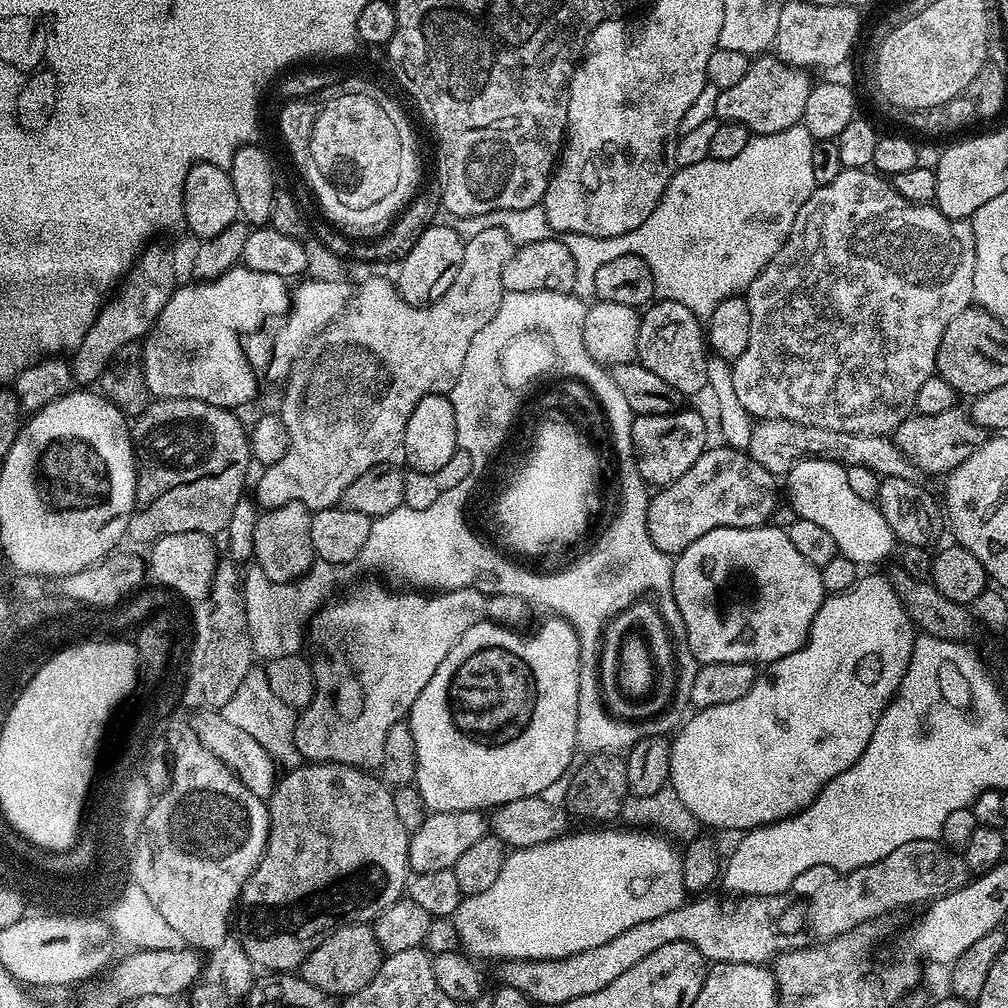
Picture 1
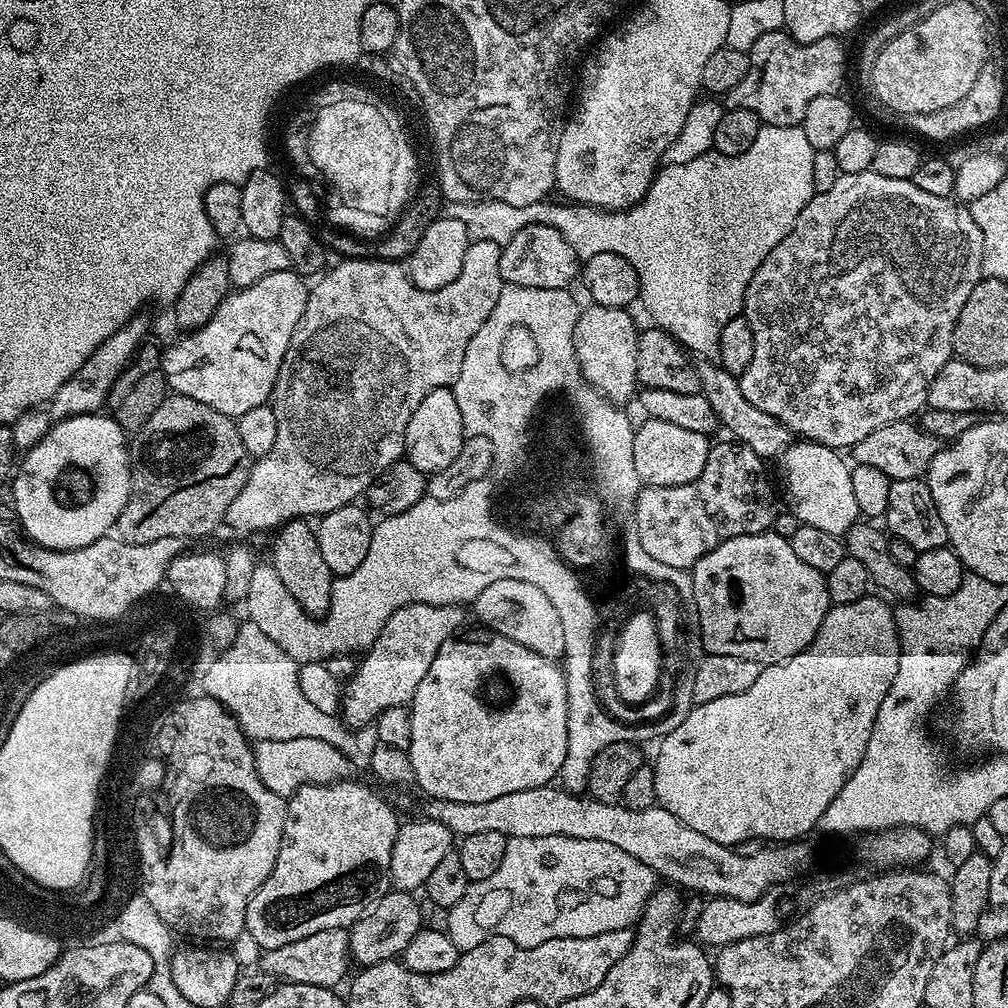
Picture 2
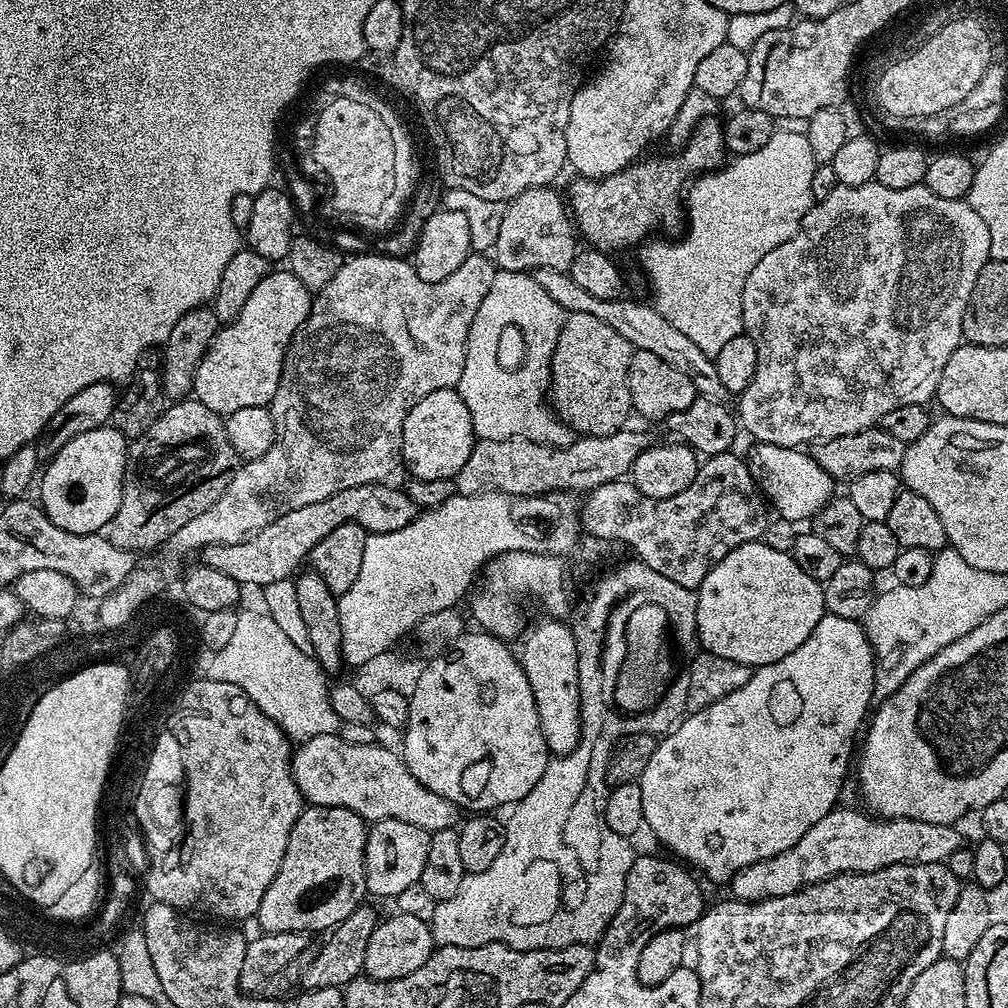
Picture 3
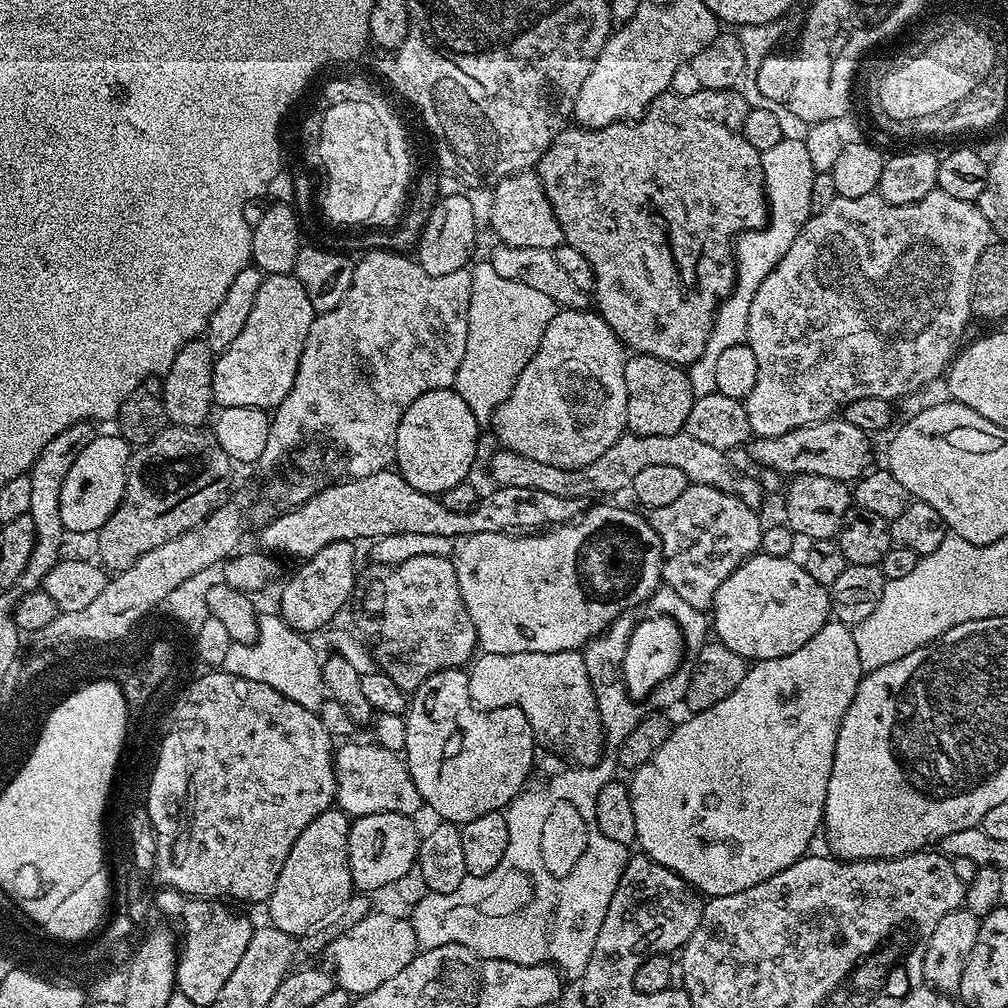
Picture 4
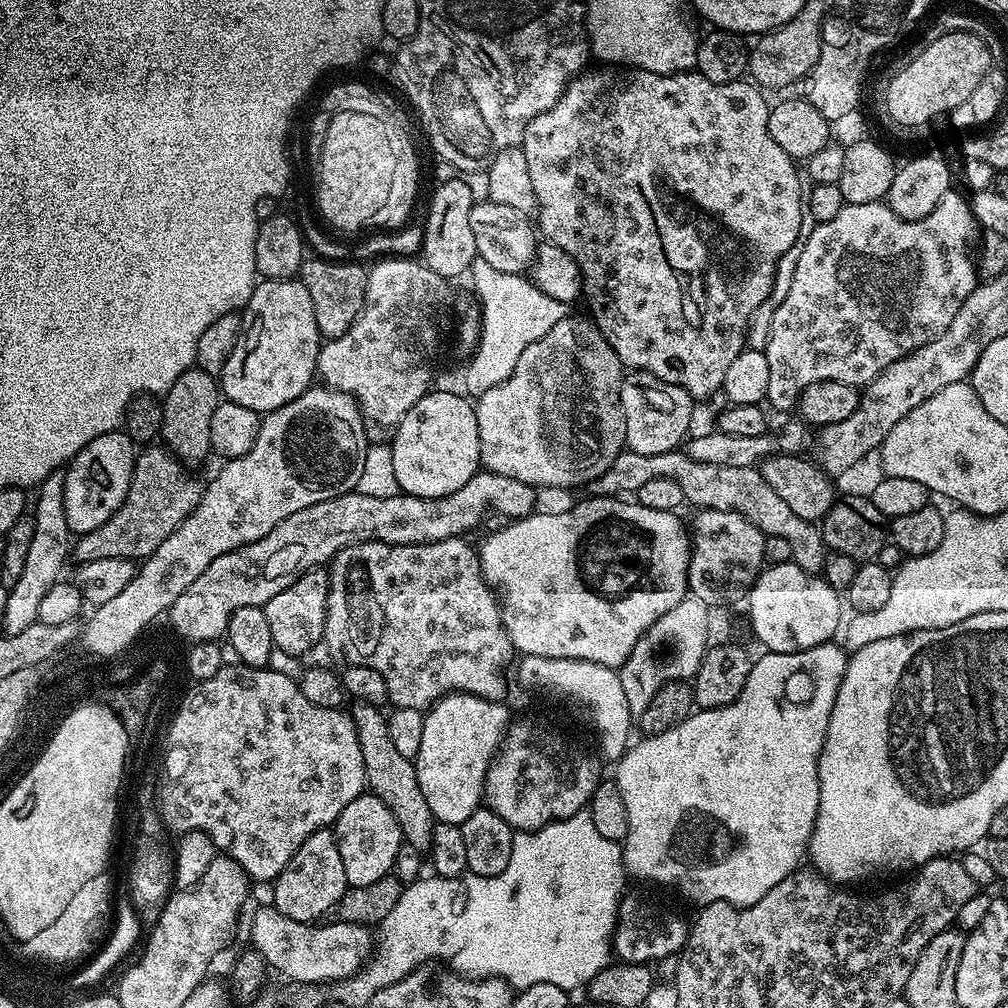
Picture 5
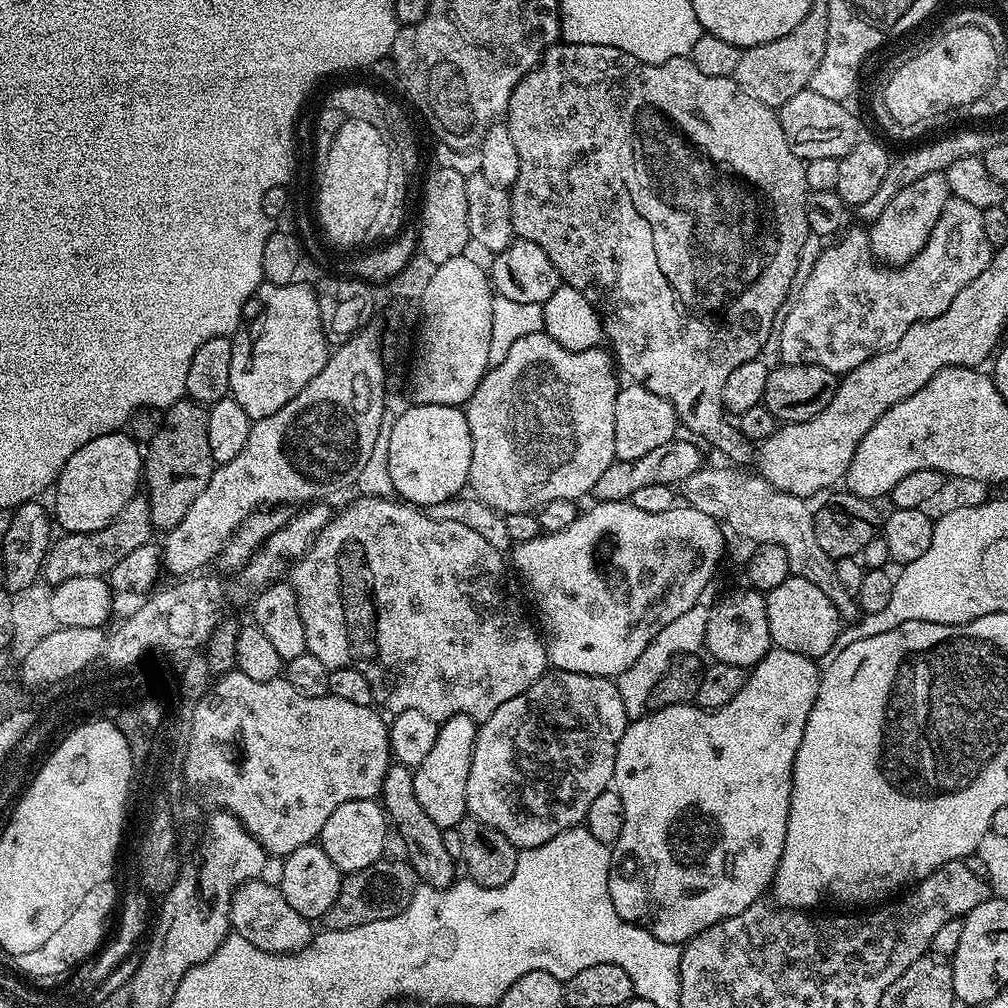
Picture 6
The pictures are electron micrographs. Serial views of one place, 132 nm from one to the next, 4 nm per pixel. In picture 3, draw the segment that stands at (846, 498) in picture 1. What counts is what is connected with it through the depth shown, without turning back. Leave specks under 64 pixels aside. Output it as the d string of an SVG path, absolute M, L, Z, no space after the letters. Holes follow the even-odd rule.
M786 444L751 445L753 448L746 452L748 469L754 478L760 495L774 509L775 515L781 520L811 521L817 512L826 506L834 495L834 481L822 466L807 451Z

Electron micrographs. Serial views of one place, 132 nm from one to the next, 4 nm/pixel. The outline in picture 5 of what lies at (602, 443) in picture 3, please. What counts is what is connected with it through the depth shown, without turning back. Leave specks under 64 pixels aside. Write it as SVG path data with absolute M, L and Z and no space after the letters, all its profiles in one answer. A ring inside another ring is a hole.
M625 450L618 454L618 458L614 458L614 462L610 462L608 469L597 480L591 482L591 495L620 498L625 494L634 494L643 484L650 482L650 478L670 478L676 482L685 501L689 505L693 504L693 509L713 508L740 512L765 536L786 538L792 551L791 563L813 574L823 573L826 547L821 529L813 521L798 518L798 514L794 514L794 510L790 510L790 506L786 506L786 502L782 502L774 490L770 490L766 478L762 478L756 468L699 464L680 450L649 456Z

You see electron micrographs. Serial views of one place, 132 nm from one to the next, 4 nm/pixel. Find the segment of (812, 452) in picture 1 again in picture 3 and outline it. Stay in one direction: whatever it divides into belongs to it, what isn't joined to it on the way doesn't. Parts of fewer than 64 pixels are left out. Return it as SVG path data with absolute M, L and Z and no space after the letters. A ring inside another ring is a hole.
M538 270L534 275L538 286L542 286L542 290L546 290L550 298L554 298L554 302L558 302L558 306L564 308L565 313L594 314L594 318L606 322L606 326L611 326L617 334L622 334L622 338L630 342L633 350L658 354L662 362L674 366L674 370L682 370L682 374L686 374L686 378L694 382L697 393L701 397L721 402L729 399L730 393L726 390L726 386L722 386L718 378L715 359L702 354L697 344L689 336L682 334L682 330L675 328L671 322L666 322L666 318L662 318L662 314L658 314L658 310L651 303L643 304L640 300L627 300L627 298L619 300L597 298L594 294L588 293L584 287L578 286L578 282L574 282L574 278L567 272Z

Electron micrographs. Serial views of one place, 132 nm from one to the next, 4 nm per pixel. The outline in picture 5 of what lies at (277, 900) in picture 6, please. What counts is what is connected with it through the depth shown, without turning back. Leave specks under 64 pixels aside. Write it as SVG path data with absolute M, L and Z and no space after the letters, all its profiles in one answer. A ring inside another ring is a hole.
M276 907L255 909L252 916L252 944L251 947L264 959L265 965L272 968L280 976L293 980L293 985L303 986L314 984L317 986L328 986L333 982L343 982L355 976L370 959L370 953L374 948L374 932L371 927L360 924L347 924L341 920L328 922L313 922L303 924L294 922L292 918L286 918Z

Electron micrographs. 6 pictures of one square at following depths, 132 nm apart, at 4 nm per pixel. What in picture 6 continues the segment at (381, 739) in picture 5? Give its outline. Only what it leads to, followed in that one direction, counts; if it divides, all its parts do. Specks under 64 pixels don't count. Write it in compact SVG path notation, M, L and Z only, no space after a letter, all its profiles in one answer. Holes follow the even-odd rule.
M391 763L386 770L386 778L382 784L379 799L389 819L394 822L394 830L402 834L406 841L407 862L415 870L416 879L421 885L430 888L445 888L455 884L458 879L458 860L450 856L443 841L444 829L440 828L422 810L418 803L418 797L414 795L413 769L407 768L405 764Z

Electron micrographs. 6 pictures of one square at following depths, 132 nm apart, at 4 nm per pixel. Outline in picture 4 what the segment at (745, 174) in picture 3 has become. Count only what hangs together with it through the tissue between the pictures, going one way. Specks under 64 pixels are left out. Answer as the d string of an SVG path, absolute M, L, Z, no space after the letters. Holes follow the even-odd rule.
M785 138L778 146L770 146L760 157L764 171L764 193L768 196L768 219L763 228L755 232L741 232L734 241L736 254L736 285L732 287L732 295L720 303L716 312L716 321L712 327L710 338L706 342L706 350L702 358L695 360L687 369L691 382L693 397L705 396L716 392L717 376L714 369L718 367L718 358L729 346L738 346L748 338L750 326L750 306L754 303L754 294L758 294L758 286L766 282L766 274L778 266L782 254L790 250L794 238L804 228L804 223L813 215L810 202L812 180L816 172L810 166L810 154L806 154L803 139Z

